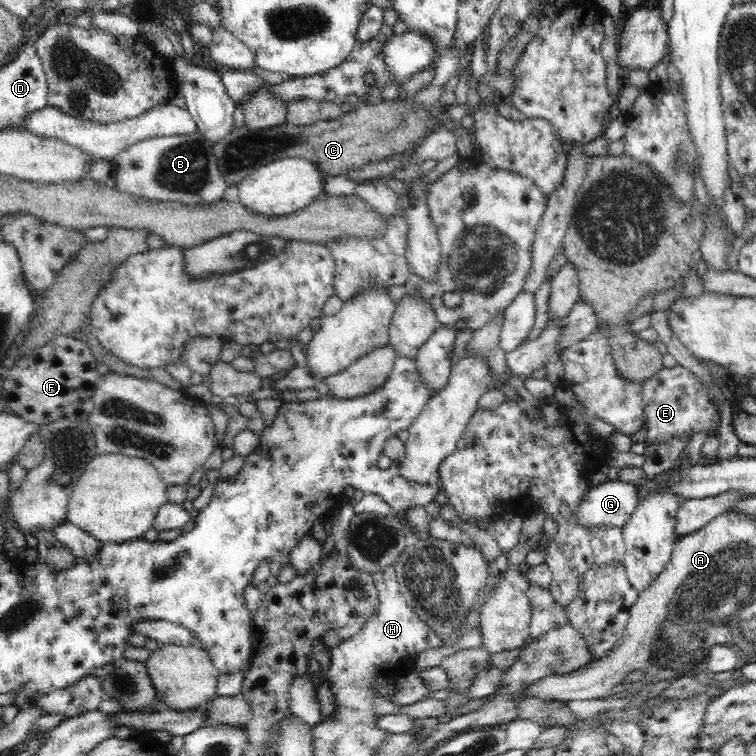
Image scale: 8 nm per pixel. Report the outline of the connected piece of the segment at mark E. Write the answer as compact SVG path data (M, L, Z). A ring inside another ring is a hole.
M680 367L662 368L657 374L643 382L642 391L642 427L647 428L648 437L644 442L646 445L656 444L663 446L670 442L673 437L682 434L693 436L701 432L706 432L710 436L720 434L719 410L713 403L713 398L709 397L706 385L702 385L696 376L688 369Z

